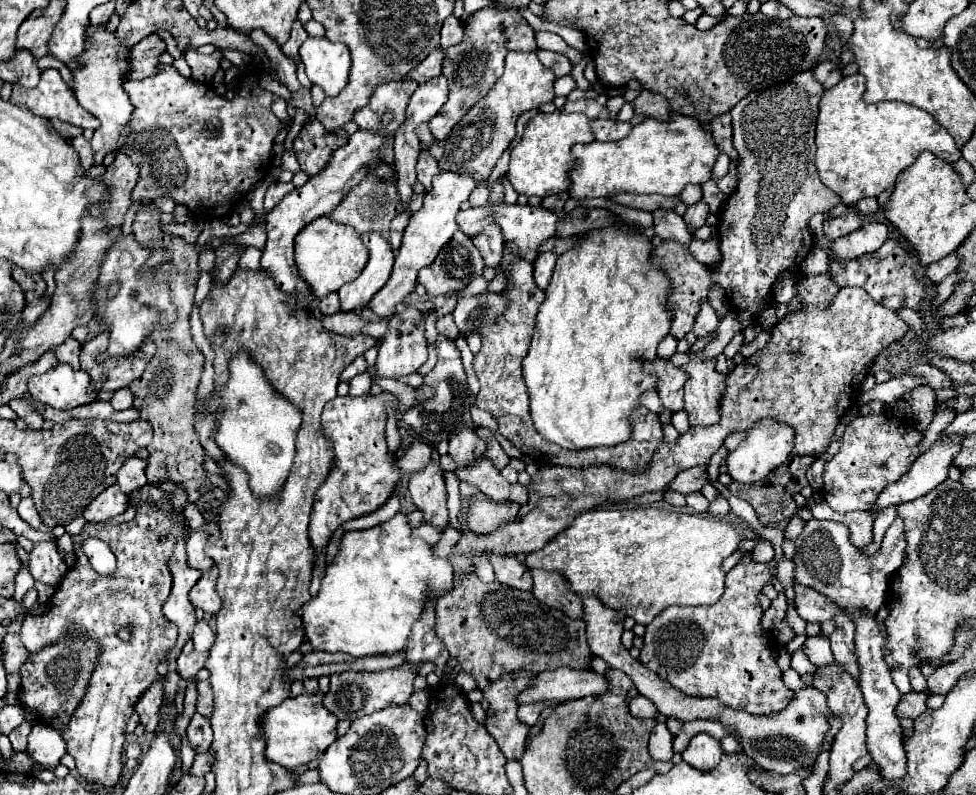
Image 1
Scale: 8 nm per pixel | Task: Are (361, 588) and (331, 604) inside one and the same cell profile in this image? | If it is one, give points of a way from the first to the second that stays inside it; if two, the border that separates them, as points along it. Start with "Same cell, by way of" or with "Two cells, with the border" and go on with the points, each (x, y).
Same cell, by way of (339, 607)

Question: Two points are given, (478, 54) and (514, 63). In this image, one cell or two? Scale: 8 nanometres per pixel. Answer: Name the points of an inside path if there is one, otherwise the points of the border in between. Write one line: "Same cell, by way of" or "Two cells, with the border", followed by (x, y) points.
Two cells, with the border (469, 108), (474, 106), (481, 98), (484, 98), (485, 94), (489, 93), (495, 82), (502, 76), (504, 61), (510, 51), (533, 51), (538, 49)

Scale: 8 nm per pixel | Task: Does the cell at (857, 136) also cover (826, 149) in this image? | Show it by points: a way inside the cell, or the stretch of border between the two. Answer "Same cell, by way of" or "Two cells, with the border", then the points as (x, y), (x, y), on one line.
Same cell, by way of (847, 141)

